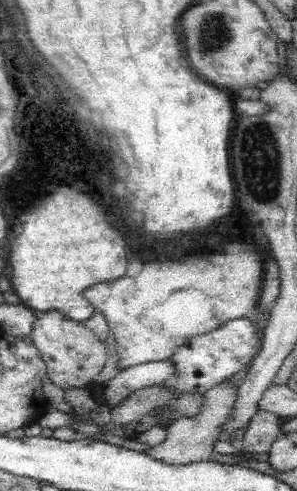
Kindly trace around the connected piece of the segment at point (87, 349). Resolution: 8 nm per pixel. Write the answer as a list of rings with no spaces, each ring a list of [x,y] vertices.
[[[58,311],[36,312],[35,315],[37,321],[32,327],[31,340],[44,360],[49,379],[65,391],[66,387],[89,387],[97,390],[99,385],[95,382],[95,377],[100,374],[107,361],[106,344],[98,341],[82,323],[62,318]]]

